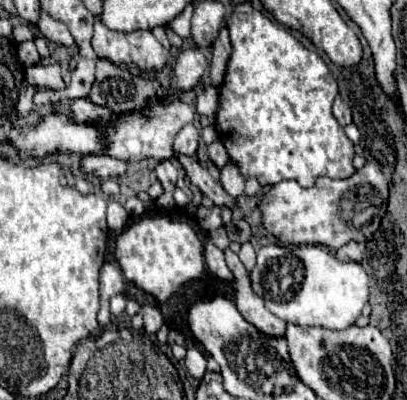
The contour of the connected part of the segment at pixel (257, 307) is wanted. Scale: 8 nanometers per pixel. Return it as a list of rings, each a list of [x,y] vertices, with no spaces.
[[[225,249],[225,261],[227,261],[227,267],[235,275],[235,281],[233,281],[235,283],[235,303],[237,303],[237,309],[241,311],[241,315],[267,335],[273,335],[273,337],[283,335],[287,323],[281,321],[277,315],[269,313],[269,309],[265,309],[265,303],[261,301],[261,297],[257,297],[257,293],[253,293],[249,273],[243,267],[243,263],[239,261],[237,253],[233,253],[231,249]]]

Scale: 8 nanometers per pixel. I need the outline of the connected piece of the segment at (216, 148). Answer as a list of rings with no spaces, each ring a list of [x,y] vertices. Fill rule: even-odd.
[[[215,139],[215,141],[209,145],[209,159],[211,159],[219,169],[223,169],[223,167],[229,163],[229,155],[227,155],[227,151],[225,151],[225,147],[223,147],[223,143],[221,143],[219,139]]]

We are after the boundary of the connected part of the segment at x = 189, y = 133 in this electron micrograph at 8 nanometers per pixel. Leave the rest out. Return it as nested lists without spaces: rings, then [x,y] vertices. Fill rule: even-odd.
[[[185,125],[185,129],[181,129],[173,141],[175,151],[185,153],[185,155],[195,155],[197,151],[197,143],[199,143],[199,131],[195,125]]]

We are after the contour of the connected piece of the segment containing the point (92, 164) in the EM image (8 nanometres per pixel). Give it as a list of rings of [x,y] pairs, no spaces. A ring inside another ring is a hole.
[[[89,155],[81,161],[81,167],[87,173],[95,173],[101,179],[109,179],[109,177],[121,177],[123,173],[127,173],[127,163],[121,159],[113,159],[107,155]]]

